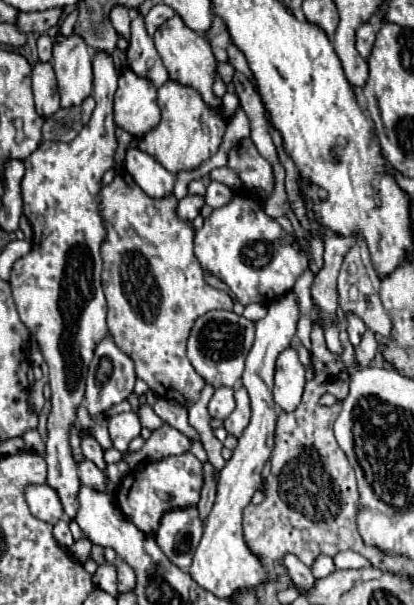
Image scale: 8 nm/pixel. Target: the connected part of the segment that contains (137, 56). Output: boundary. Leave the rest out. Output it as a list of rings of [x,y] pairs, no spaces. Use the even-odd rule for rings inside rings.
[[[136,16],[132,20],[132,38],[126,50],[126,58],[130,70],[134,70],[134,74],[142,74],[142,78],[150,78],[150,82],[154,82],[154,88],[160,88],[168,80],[168,72],[154,48],[154,42],[146,34],[142,16]]]

